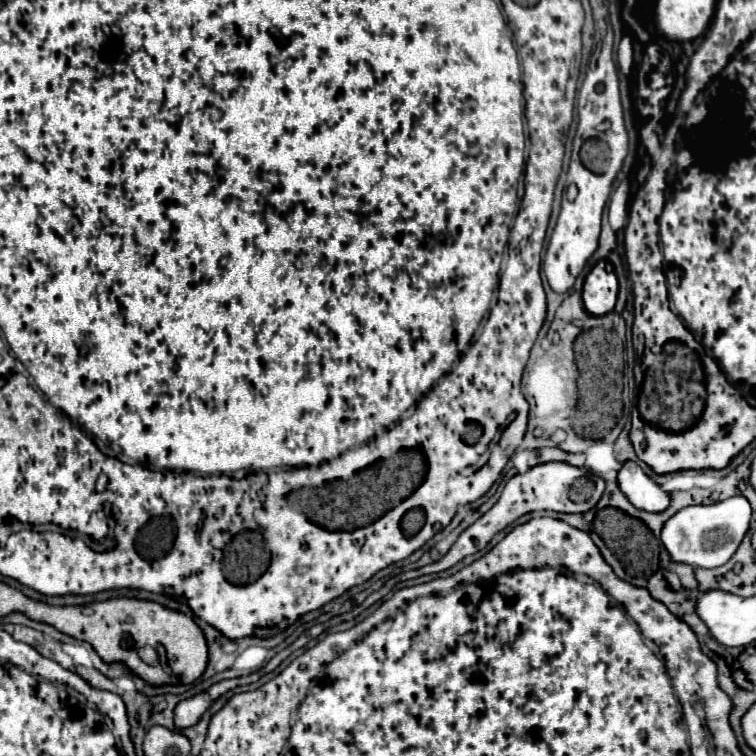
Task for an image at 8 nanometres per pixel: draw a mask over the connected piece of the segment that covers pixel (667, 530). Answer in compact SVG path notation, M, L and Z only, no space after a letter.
M732 496L728 500L710 504L710 506L686 506L670 516L660 532L662 546L666 548L672 562L682 562L688 566L716 568L726 564L742 542L748 522L750 522L750 504L746 498Z

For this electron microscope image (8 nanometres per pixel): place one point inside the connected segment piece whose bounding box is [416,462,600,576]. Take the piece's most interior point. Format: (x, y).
(556, 486)

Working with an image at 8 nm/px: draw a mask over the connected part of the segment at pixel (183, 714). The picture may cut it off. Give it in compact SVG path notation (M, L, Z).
M202 692L202 694L196 694L194 698L190 700L184 700L176 706L174 710L174 724L178 730L184 730L184 728L190 728L194 724L200 722L202 714L212 706L212 698L208 692Z

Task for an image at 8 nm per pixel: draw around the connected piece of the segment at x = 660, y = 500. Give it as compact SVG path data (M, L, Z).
M626 460L618 470L618 488L634 508L646 512L664 512L670 504L670 496L660 490L660 486L650 480L636 462L630 460Z

